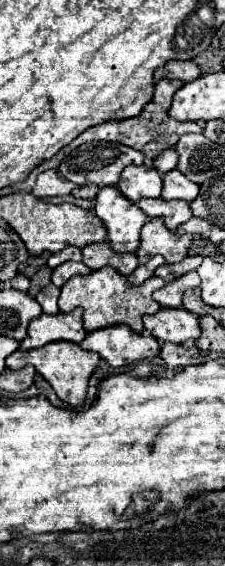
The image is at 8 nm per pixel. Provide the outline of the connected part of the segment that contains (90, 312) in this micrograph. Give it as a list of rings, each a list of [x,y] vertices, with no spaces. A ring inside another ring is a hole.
[[[104,267],[84,277],[80,275],[80,277],[72,277],[70,281],[66,281],[62,287],[60,299],[58,299],[58,307],[60,311],[72,311],[74,307],[82,307],[84,309],[84,329],[88,333],[110,327],[110,325],[118,325],[118,323],[128,325],[136,333],[142,333],[144,329],[142,315],[152,315],[160,309],[160,305],[152,299],[152,293],[160,287],[164,287],[164,281],[160,277],[150,277],[142,285],[128,285],[124,275],[116,273],[112,267]]]

